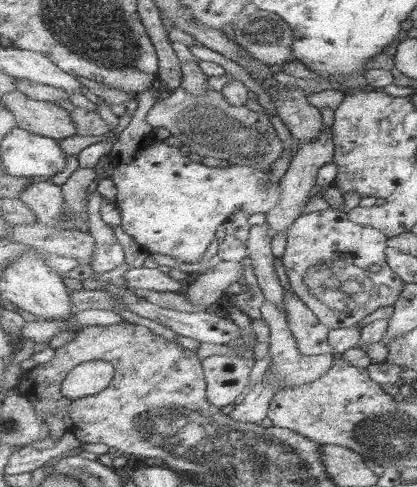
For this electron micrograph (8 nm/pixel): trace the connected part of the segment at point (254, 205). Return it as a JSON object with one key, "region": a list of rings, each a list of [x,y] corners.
{"region":[[[153,137],[137,151],[131,163],[114,163],[111,157],[110,159],[113,171],[109,178],[115,181],[118,187],[115,204],[121,213],[121,227],[149,254],[169,255],[179,262],[204,261],[209,245],[215,241],[217,229],[224,225],[225,221],[231,220],[235,213],[245,212],[249,213],[249,216],[267,214],[267,211],[281,203],[281,184],[269,182],[270,168],[255,168],[247,164],[209,167],[201,162],[191,161],[179,151],[179,147]]]}

